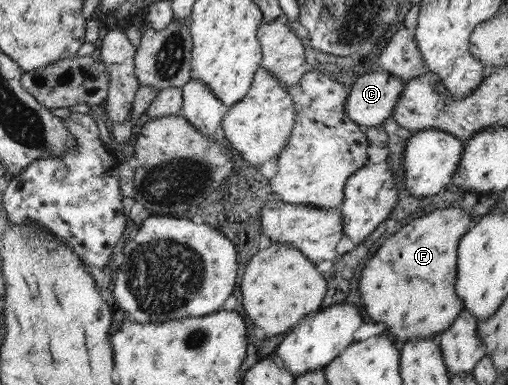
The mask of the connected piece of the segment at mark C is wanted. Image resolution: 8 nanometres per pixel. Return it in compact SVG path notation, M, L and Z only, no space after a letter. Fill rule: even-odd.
M382 70L358 72L349 84L347 99L343 104L344 111L362 129L368 130L381 125L388 116L392 116L404 84L401 79L395 78L395 76L391 76L391 74L387 74Z

